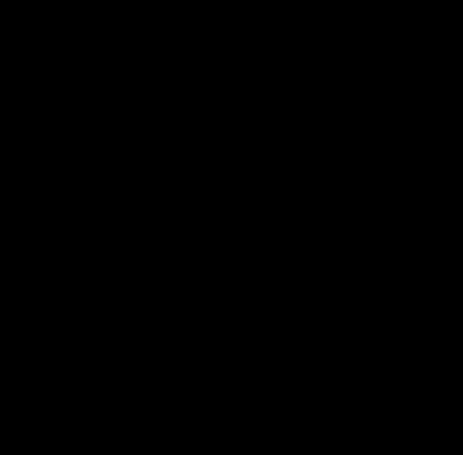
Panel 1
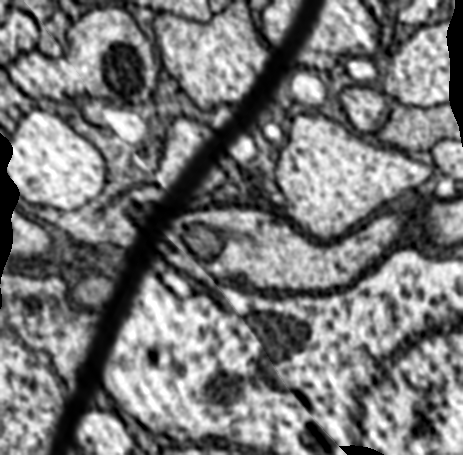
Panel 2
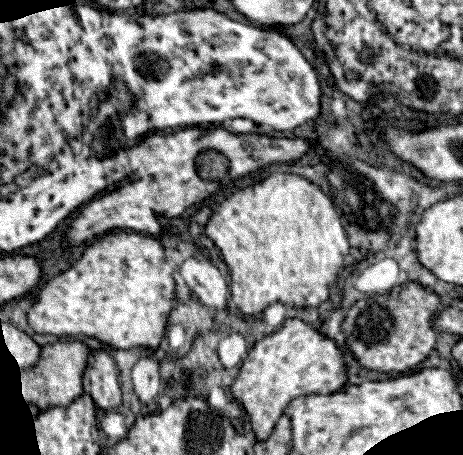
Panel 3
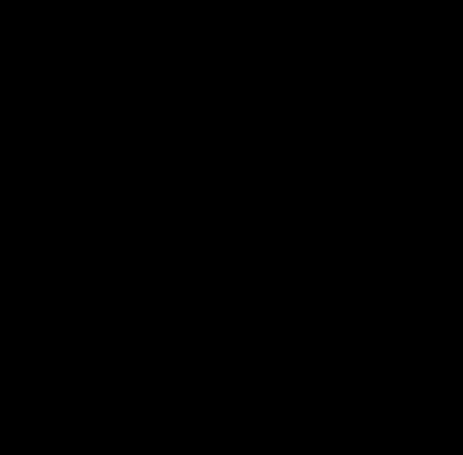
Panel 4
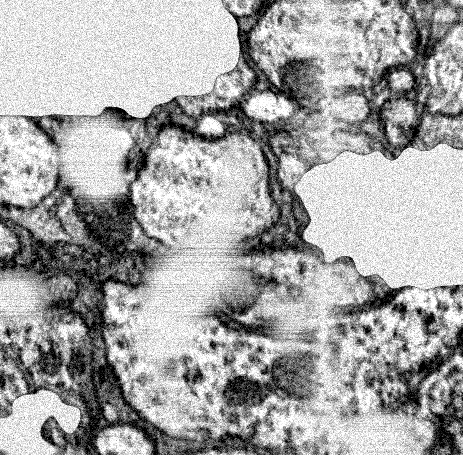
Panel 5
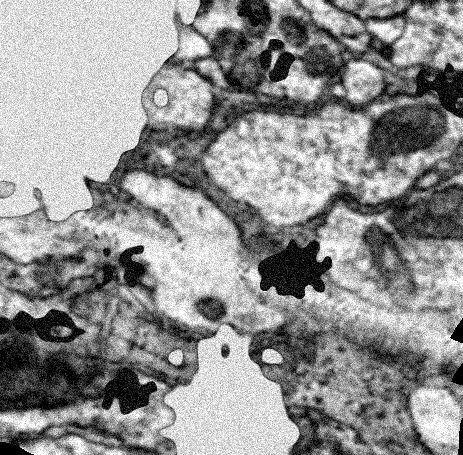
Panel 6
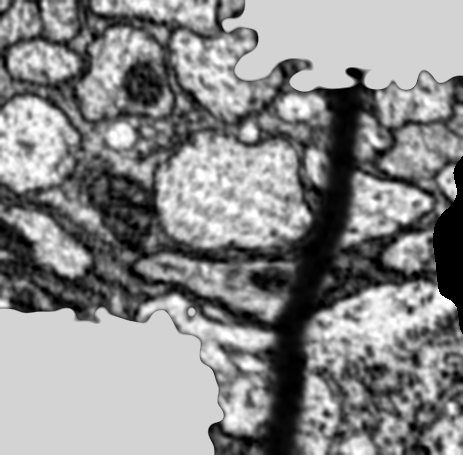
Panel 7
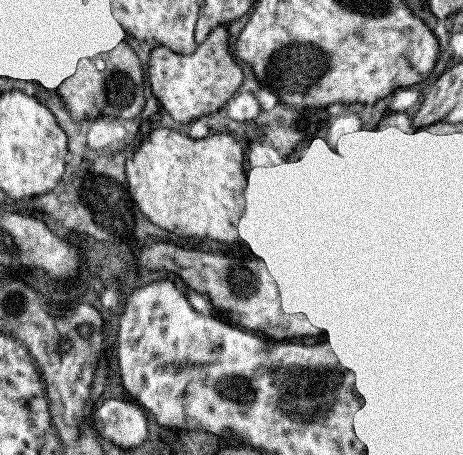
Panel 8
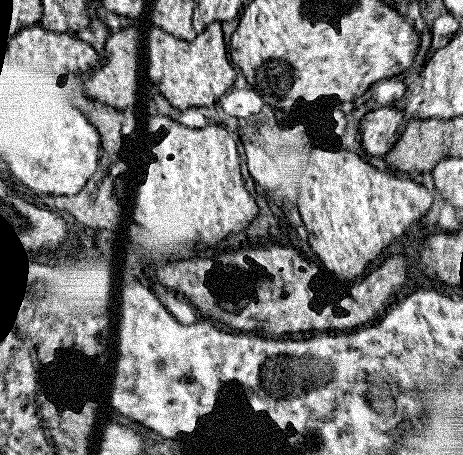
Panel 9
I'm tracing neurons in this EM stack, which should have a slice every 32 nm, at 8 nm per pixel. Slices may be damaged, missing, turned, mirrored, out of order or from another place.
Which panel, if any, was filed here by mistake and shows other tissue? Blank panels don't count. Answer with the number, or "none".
6

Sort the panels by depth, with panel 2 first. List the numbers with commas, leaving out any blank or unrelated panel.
2, 5, 9, 3, 8, 7

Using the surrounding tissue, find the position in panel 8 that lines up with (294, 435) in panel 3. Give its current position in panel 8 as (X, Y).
(195, 21)

